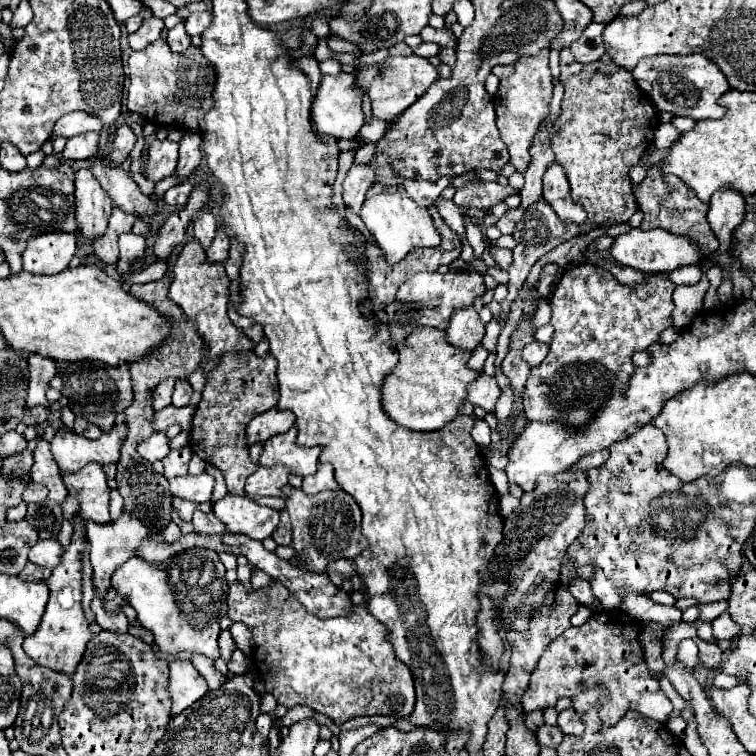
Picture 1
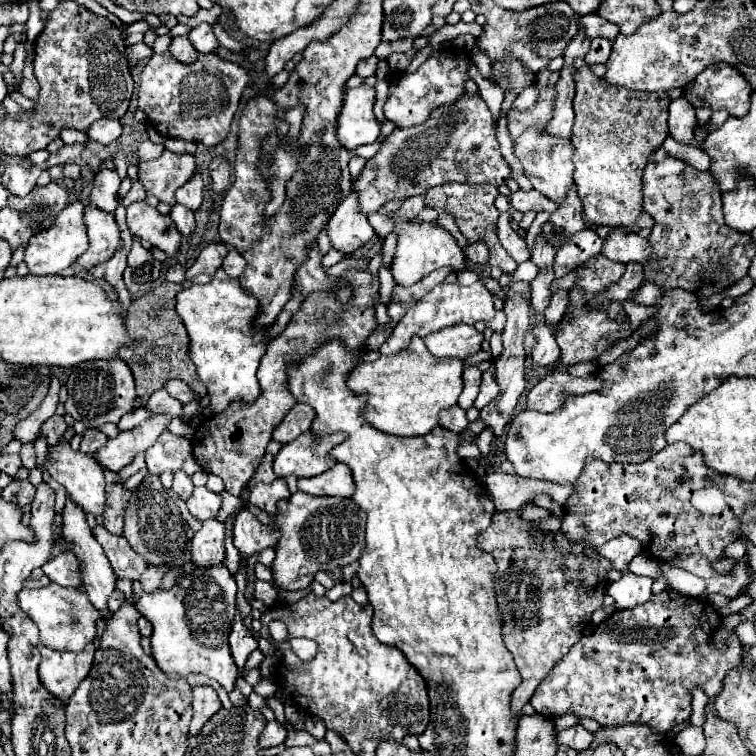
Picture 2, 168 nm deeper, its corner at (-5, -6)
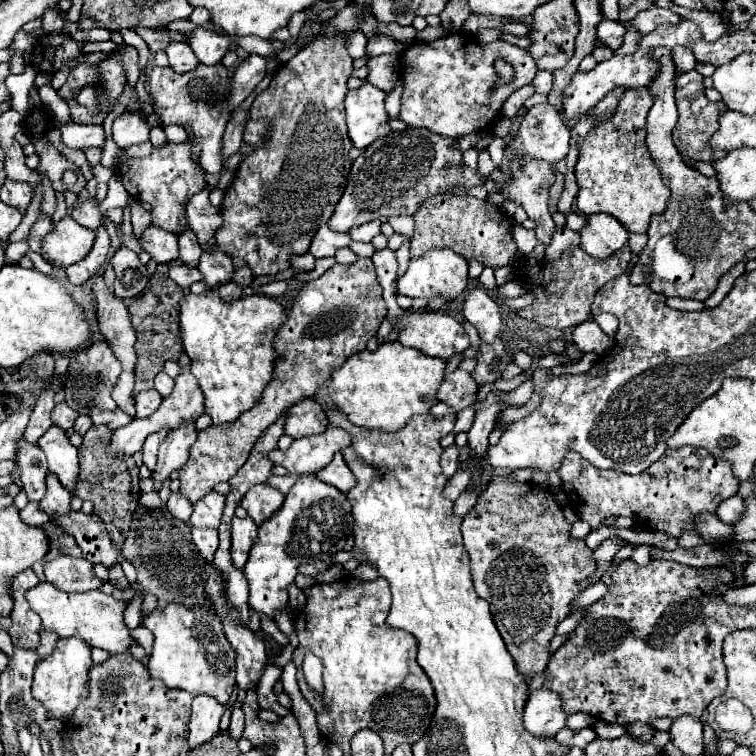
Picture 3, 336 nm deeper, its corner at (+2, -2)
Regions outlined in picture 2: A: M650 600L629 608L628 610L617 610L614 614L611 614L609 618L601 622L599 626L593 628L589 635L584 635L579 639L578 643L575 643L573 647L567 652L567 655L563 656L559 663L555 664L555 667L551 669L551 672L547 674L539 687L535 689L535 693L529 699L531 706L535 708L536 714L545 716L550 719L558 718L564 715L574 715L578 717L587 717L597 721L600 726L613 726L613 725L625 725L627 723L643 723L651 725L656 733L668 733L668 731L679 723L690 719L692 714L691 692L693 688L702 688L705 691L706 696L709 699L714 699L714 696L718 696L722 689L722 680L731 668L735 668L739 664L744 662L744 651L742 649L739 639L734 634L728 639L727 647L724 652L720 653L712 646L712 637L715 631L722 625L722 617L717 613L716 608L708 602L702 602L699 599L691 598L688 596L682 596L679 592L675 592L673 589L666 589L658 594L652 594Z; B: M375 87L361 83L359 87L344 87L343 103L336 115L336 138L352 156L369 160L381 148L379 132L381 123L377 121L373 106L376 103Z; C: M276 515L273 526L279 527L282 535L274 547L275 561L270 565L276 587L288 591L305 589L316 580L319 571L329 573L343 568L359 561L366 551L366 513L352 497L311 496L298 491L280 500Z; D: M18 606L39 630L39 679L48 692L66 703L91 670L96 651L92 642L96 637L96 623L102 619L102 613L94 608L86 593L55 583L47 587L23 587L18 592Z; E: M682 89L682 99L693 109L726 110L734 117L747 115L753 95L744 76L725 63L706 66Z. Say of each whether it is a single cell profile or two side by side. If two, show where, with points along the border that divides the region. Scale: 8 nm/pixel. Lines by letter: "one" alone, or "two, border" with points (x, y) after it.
A: one
B: two, border (377, 139), (371, 143), (358, 145), (350, 150)
C: one
D: two, border (91, 643), (89, 642), (78, 651), (56, 650), (40, 646)
E: one

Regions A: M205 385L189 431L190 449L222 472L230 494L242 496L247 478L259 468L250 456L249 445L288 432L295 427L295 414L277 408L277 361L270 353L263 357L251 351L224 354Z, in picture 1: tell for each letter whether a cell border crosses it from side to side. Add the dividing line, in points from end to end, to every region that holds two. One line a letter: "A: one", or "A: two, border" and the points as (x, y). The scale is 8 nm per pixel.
A: two, border (276, 407), (271, 407), (256, 415), (247, 424), (245, 438), (248, 445)

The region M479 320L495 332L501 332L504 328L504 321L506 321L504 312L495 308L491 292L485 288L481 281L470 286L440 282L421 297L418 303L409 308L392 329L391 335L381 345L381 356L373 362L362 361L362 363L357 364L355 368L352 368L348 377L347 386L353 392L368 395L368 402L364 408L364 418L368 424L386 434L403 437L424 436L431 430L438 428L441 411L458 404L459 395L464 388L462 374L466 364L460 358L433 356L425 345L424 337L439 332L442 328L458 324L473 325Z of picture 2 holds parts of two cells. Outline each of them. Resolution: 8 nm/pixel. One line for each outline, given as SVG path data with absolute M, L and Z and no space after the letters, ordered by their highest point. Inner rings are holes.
M481 281L475 282L470 286L461 284L448 284L440 282L433 289L429 290L425 296L418 300L414 306L409 308L401 320L392 329L391 335L388 336L384 344L381 345L380 352L384 355L401 352L410 344L412 337L427 337L431 333L439 332L442 328L458 324L473 325L477 321L483 321L484 324L493 331L502 331L506 316L504 312L495 308L493 305L493 296Z
M414 336L407 348L391 355L381 354L375 361L362 361L352 368L347 386L355 393L366 393L368 402L364 408L364 418L377 430L396 436L424 436L439 426L439 414L458 404L464 388L462 374L466 364L460 358L435 357L425 345L424 337Z

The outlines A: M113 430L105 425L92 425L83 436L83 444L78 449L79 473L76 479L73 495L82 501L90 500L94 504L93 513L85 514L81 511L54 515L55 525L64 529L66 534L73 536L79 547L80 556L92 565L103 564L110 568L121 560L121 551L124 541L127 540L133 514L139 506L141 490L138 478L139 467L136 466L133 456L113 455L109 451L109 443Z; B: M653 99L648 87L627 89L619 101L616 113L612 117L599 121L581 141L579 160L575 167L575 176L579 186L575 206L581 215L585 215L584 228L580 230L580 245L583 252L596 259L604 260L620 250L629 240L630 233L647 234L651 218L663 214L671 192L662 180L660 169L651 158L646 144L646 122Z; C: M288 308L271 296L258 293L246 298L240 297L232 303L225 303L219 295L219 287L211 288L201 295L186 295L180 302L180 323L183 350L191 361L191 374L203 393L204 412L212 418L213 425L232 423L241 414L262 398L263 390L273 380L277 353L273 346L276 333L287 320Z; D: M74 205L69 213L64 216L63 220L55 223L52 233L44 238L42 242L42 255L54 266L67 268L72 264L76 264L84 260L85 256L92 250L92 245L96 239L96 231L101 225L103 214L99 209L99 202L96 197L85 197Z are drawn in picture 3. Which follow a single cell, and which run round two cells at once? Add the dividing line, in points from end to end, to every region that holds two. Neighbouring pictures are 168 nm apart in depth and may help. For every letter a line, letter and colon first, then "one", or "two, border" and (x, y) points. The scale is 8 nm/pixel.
A: two, border (93, 513), (103, 523), (109, 539), (119, 552)
B: two, border (585, 215), (598, 212), (608, 213), (629, 233)
C: one
D: two, border (68, 213), (82, 226), (94, 230)

